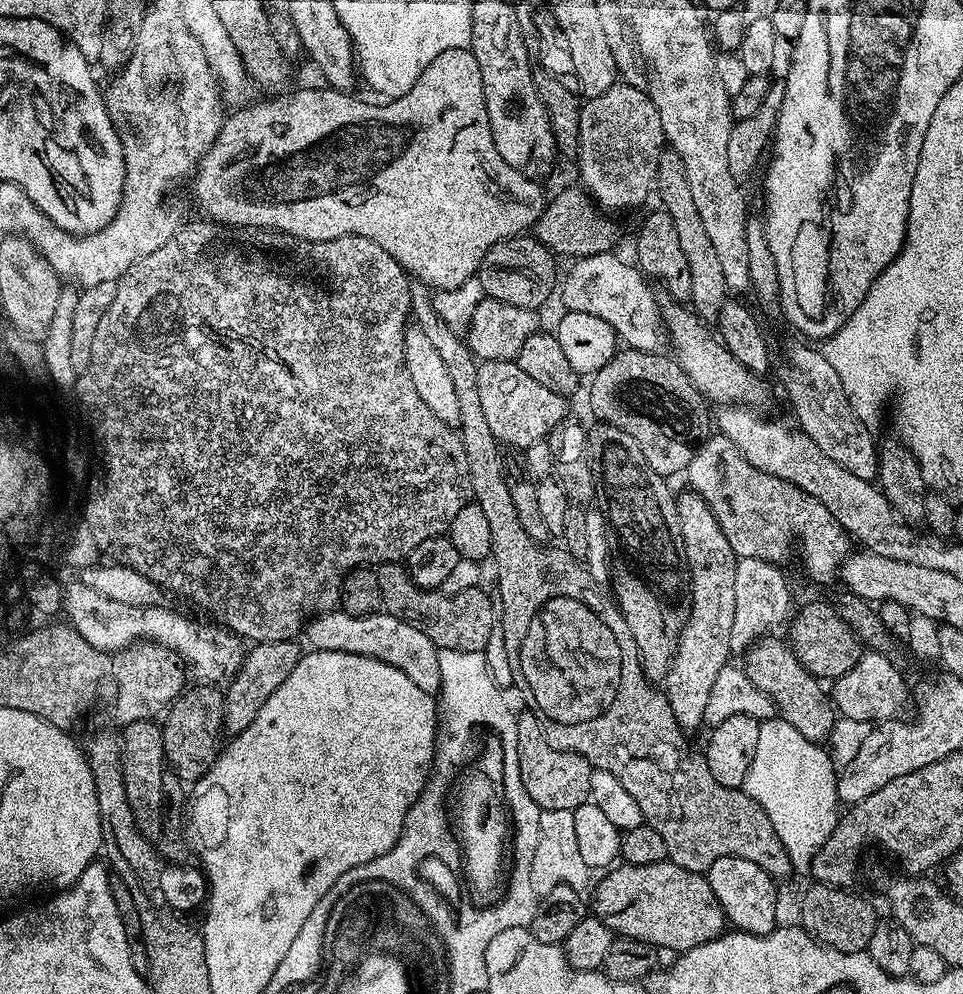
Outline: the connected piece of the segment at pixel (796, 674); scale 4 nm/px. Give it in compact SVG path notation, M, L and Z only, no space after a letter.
M765 634L747 649L744 658L744 673L748 675L750 682L754 682L754 686L758 686L758 690L765 692L776 703L779 719L790 722L790 726L794 726L794 730L798 730L802 738L827 741L838 713L829 693L823 688L825 685L800 665L791 643L787 639L779 640L776 634Z

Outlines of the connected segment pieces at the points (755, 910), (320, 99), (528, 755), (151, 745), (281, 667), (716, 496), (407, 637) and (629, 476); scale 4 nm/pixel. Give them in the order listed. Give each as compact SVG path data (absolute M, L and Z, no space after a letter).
M718 858L714 866L706 873L710 882L710 890L714 890L714 898L724 911L725 921L733 929L749 932L755 936L765 936L778 926L776 920L776 884L777 881L762 866L754 862L746 862L746 858Z
M455 48L454 50L446 50L442 54L438 54L438 58L434 58L434 62L430 62L426 66L426 70L422 70L418 82L414 82L414 86L410 86L410 90L406 90L406 94L389 99L387 102L380 102L384 104L367 104L366 101L359 100L356 96L348 96L352 94L349 94L347 91L338 88L329 88L327 86L321 86L321 88L300 88L297 92L291 92L289 91L287 94L276 94L271 98L264 98L268 100L260 100L257 104L250 105L249 108L240 108L233 116L231 113L225 119L224 126L218 138L210 146L208 153L200 159L199 164L196 166L194 179L191 181L191 184L193 183L192 192L196 195L196 204L204 211L201 213L207 219L214 220L217 224L228 224L232 228L270 228L278 232L285 232L286 234L296 235L298 238L310 240L337 240L339 236L368 236L375 244L382 246L382 250L386 250L386 254L390 254L396 259L404 267L404 271L408 273L409 277L427 284L429 289L447 290L457 288L462 282L466 282L470 277L477 275L480 270L482 258L486 258L486 254L495 244L503 240L509 240L512 236L527 233L535 225L536 219L544 212L546 195L544 196L543 190L536 185L539 183L533 177L514 170L514 166L510 166L510 162L506 162L506 158L502 158L502 154L498 154L498 150L494 144L494 134L488 125L490 122L490 114L486 112L486 94L482 86L482 70L478 70L478 62L474 58L472 51L467 48Z
M517 711L515 715L518 726L518 770L522 770L522 786L526 786L526 794L530 794L530 798L534 798L542 810L573 812L578 806L589 803L590 774L594 770L589 760L576 752L550 746L539 716L532 711Z
M155 719L139 720L123 725L122 755L124 758L126 796L134 810L136 825L145 836L155 837L161 831L162 813L166 808L164 795L162 794L166 771L163 727Z
M283 640L282 642L253 643L247 649L244 662L240 665L240 671L227 685L224 697L224 732L229 737L237 736L254 718L258 718L258 710L266 706L266 698L290 678L290 670L298 666L302 655L302 648L299 648L296 640Z
M719 434L709 435L688 463L687 476L687 487L697 492L706 502L706 506L710 506L714 518L718 518L718 526L722 526L722 534L726 534L726 542L730 542L730 550L734 550L737 558L762 558L772 564L783 565L784 559L792 552L792 543L797 540L809 578L824 584L831 576L833 579L837 575L838 566L853 551L853 537L840 525L838 518L834 518L834 514L830 514L830 510L826 510L826 506L818 502L818 498L806 494L798 486L774 474L768 474L766 470L760 470L758 466L752 466L740 453L738 446L730 442L730 438Z
M343 610L321 612L313 615L306 624L306 637L317 652L334 650L346 654L362 654L370 658L378 658L406 674L414 686L433 694L440 691L440 669L442 656L436 644L422 634L422 630L414 630L410 622L402 622L383 610L369 616L355 616Z
M599 422L593 425L588 428L588 451L592 458L592 471L596 473L596 487L599 495L604 495L602 511L608 522L610 537L611 591L626 626L630 626L630 634L638 646L640 664L645 674L653 682L663 682L676 656L676 643L692 609L692 581L688 574L688 560L684 556L676 496L668 489L669 481L651 468L638 442L634 442L626 430Z

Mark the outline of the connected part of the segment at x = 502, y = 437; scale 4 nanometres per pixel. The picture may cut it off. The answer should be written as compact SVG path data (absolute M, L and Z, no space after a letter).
M515 360L483 361L478 370L478 395L483 413L486 414L487 425L490 426L494 438L501 445L509 444L512 448L520 448L519 450L527 450L530 446L534 446L534 442L551 437L565 423L564 415L568 412L569 401L565 397L554 390L546 390L542 382L534 382L534 378L530 378L526 370L519 368Z

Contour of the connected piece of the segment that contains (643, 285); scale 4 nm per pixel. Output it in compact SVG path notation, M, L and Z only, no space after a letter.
M613 251L579 257L573 263L576 265L569 270L568 277L565 280L563 277L558 296L564 299L563 307L569 312L594 314L594 318L610 322L617 337L627 347L637 348L643 352L660 352L663 344L664 347L666 344L661 301L656 301L656 296L652 293L653 285L639 267L632 262L627 264L618 255Z

